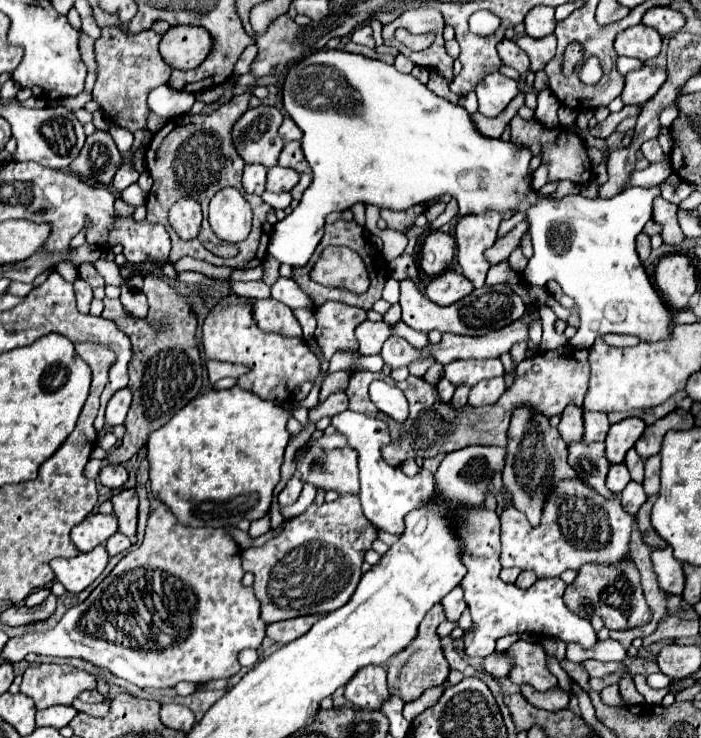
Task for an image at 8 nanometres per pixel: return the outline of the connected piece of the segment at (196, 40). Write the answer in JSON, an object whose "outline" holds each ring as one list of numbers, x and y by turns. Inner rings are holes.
{"outline":[[171,26,159,44,163,60,171,68,197,68,211,52,213,36,201,26]]}

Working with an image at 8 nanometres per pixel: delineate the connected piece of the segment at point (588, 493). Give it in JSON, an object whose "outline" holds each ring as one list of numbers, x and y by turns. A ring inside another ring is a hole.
{"outline":[[567,480,565,484,559,484,551,496,549,504,545,504,545,516,541,518,541,524,533,528,527,518,515,510,507,502,507,510,501,512,501,566,503,568,519,568,519,570,533,570,537,578,553,578,559,576,567,568,581,568,583,564,603,564,603,566,617,566,625,560,631,560,631,524,633,518,623,512,619,498,603,498,601,494,593,492,583,482]]}

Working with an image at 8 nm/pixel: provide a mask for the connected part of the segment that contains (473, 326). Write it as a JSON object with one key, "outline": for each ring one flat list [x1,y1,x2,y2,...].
{"outline":[[401,280,401,298,399,298,401,310,403,310,403,322,419,332,439,330,439,332,453,332,463,336,483,336,485,332,493,332,497,328,503,328,515,320,519,320,525,314,525,302,519,294,509,290,507,284,497,286,483,286,475,288,469,296,463,300,451,304,451,306,437,306,425,294,411,282]]}

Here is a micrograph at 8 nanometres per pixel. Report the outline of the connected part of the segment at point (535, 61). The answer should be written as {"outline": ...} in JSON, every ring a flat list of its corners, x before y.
{"outline":[[521,36,515,40,519,48,523,48,531,60,531,72,543,70,545,64,555,56,555,36,545,36,545,38,531,38,531,36]]}

